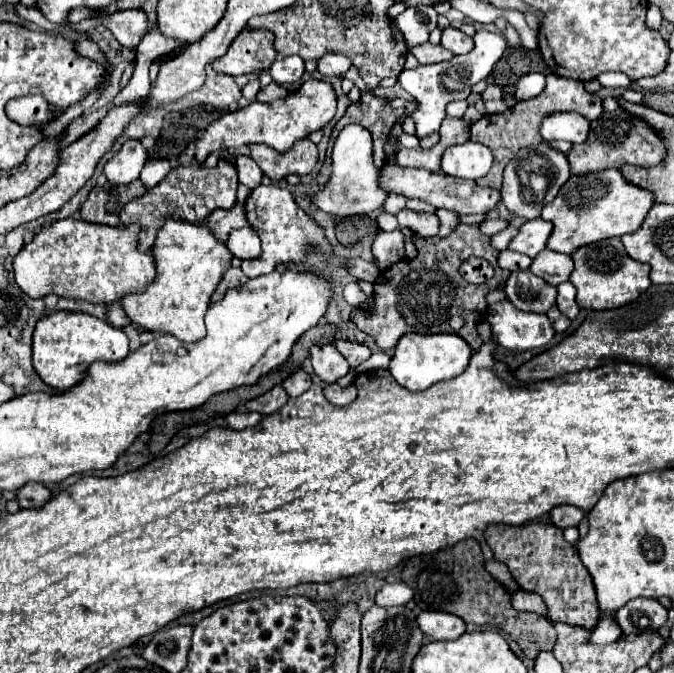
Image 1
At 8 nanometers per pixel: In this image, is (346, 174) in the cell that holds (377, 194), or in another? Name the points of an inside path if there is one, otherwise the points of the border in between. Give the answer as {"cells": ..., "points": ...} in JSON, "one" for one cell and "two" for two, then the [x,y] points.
{"cells":"one","points":[[365,182]]}

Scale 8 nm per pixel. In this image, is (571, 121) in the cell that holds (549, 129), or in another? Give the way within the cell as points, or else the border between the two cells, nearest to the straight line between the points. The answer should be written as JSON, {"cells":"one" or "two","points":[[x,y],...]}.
{"cells":"one","points":[[560,125]]}

